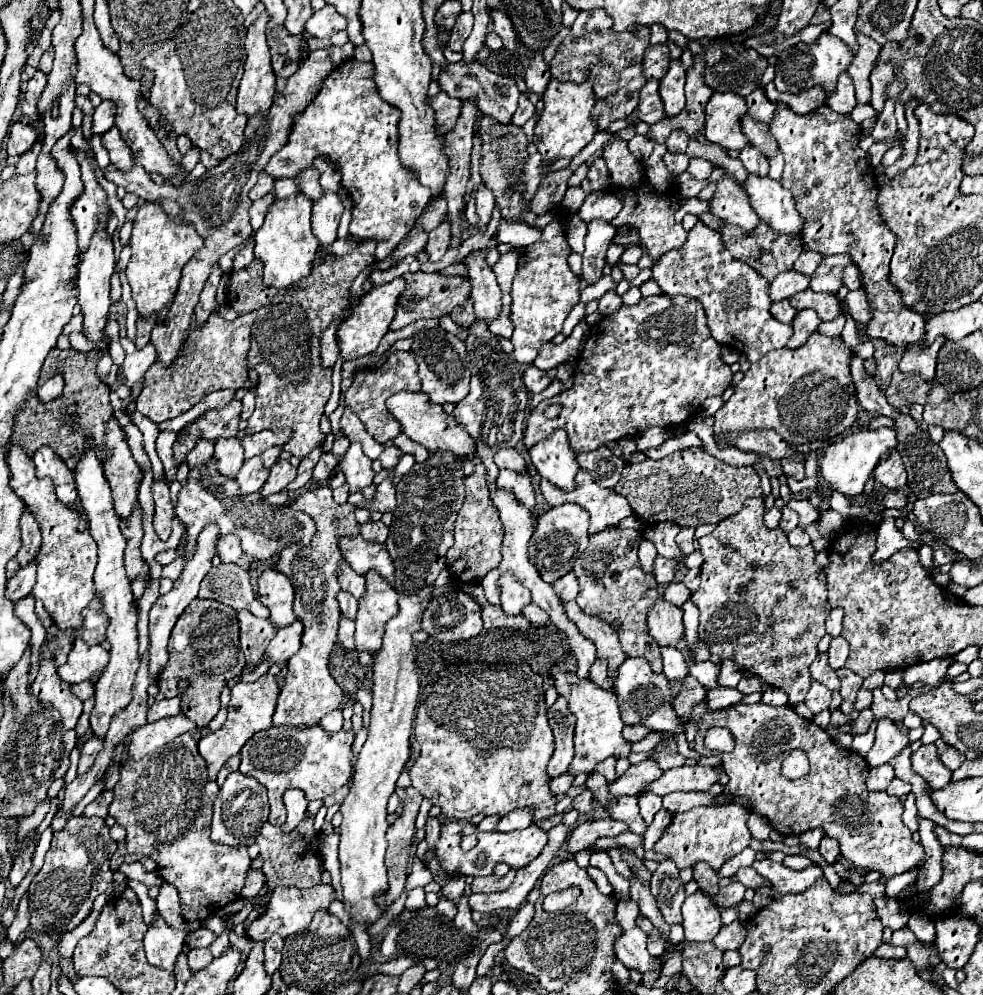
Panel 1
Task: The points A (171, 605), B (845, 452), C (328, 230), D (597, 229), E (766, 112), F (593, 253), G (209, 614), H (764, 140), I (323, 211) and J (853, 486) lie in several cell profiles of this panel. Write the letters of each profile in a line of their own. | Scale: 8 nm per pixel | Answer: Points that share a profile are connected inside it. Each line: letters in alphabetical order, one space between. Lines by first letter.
A
B J
C I
D F
E
G
H

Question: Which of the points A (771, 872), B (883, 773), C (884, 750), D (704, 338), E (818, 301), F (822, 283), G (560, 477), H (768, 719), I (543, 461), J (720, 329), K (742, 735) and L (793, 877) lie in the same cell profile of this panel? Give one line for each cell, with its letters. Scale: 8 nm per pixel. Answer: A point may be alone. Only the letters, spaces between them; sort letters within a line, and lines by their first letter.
A L
B
C
D
E
F
G I
H K
J

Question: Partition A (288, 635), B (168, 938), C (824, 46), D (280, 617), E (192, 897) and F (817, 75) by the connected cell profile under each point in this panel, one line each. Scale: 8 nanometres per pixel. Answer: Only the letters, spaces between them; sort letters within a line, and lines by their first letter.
A
B
C F
D
E

